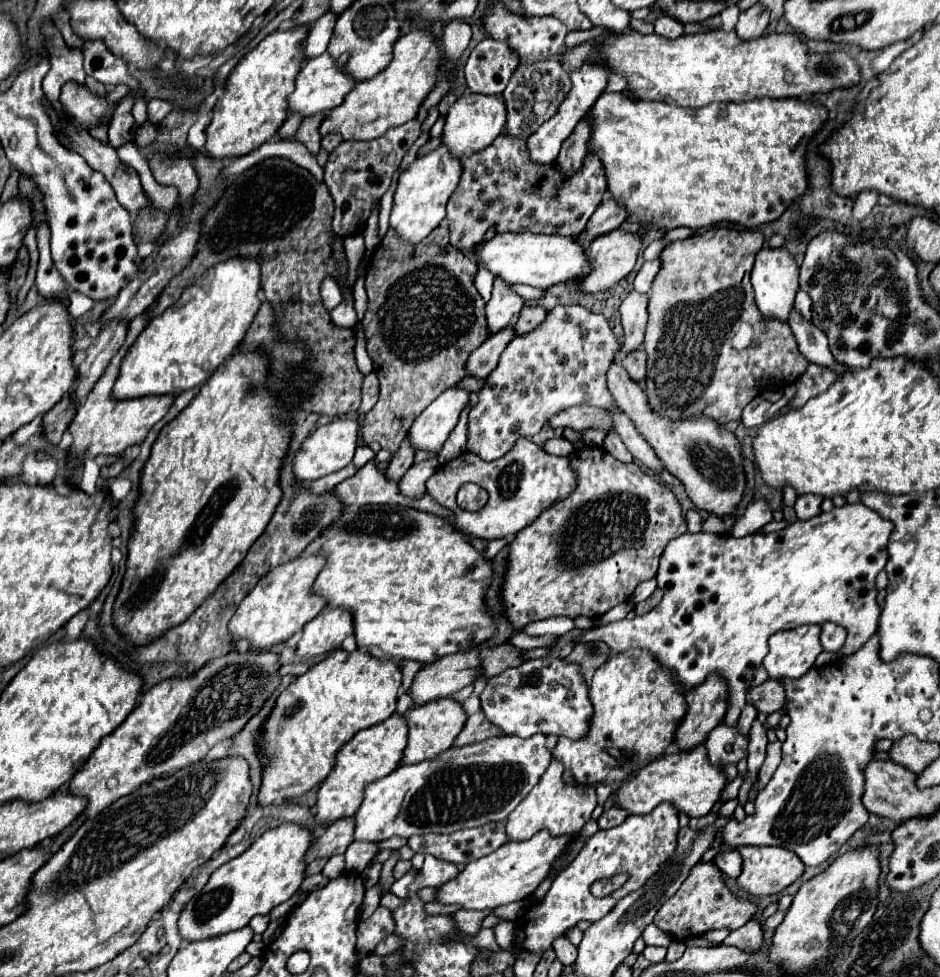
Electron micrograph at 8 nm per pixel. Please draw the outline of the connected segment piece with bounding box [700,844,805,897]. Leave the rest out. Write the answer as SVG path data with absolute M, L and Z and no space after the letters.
M720 845L717 848L711 848L707 850L700 862L709 862L713 858L723 852L737 850L743 857L743 873L739 875L737 883L739 887L743 887L747 893L751 893L751 897L763 897L763 895L775 895L775 893L781 893L787 885L791 885L795 879L799 879L803 875L803 869L805 865L801 863L801 859L797 859L797 855L793 855L791 851L785 851L783 847L753 847L753 845L747 845L747 847L733 848L728 845Z

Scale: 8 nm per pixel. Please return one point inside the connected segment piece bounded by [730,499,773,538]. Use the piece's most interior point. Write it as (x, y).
(759, 513)

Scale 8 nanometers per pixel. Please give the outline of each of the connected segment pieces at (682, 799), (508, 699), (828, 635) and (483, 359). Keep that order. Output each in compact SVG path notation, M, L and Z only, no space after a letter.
M697 745L693 751L663 755L641 767L629 781L621 783L617 791L617 805L625 807L631 813L649 813L659 803L669 801L689 817L703 817L721 799L721 791L725 789L725 785L727 777L723 769L709 763L705 745Z
M551 655L525 661L491 677L481 693L481 709L493 725L503 729L503 733L519 735L523 739L535 733L583 739L589 733L593 717L589 685L581 675L581 667Z
M823 623L821 625L823 631L821 631L821 645L825 651L839 651L845 643L845 629L841 625L835 625L835 623Z
M509 325L505 329L501 329L499 333L491 335L477 351L473 351L473 355L469 357L469 375L473 377L487 377L499 363L501 353L505 351L505 347L509 345L509 341L515 337L515 327Z

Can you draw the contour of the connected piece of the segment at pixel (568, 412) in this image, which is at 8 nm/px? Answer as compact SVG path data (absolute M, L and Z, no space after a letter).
M589 405L563 409L561 413L557 413L549 419L549 425L553 429L571 427L575 431L581 431L581 429L589 429L589 427L605 427L607 433L613 431L611 417L605 411L597 411L597 407L589 407Z

